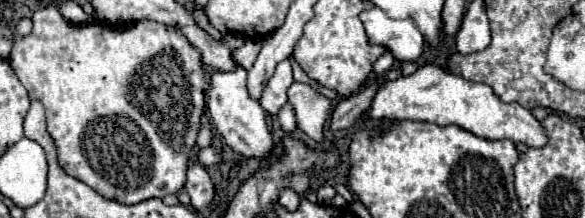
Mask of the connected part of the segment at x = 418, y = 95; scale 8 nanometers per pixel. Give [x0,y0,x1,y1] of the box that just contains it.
[366,64,546,148]

